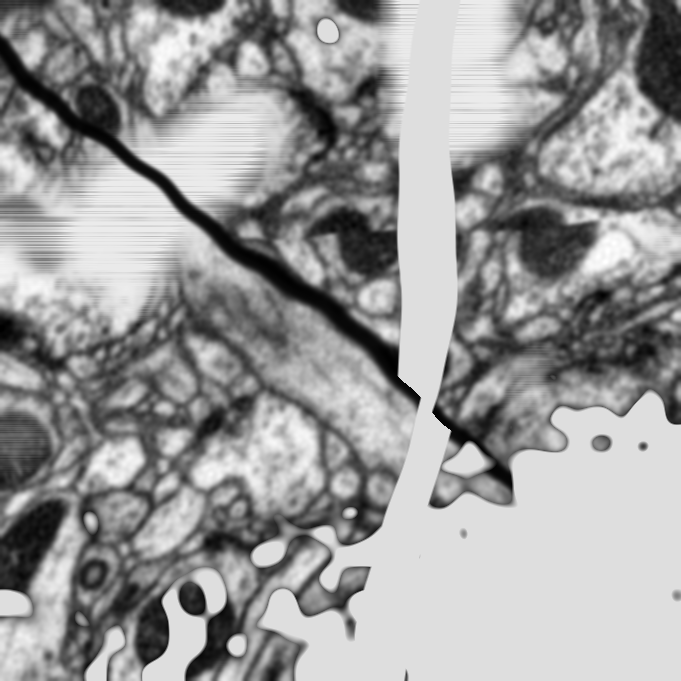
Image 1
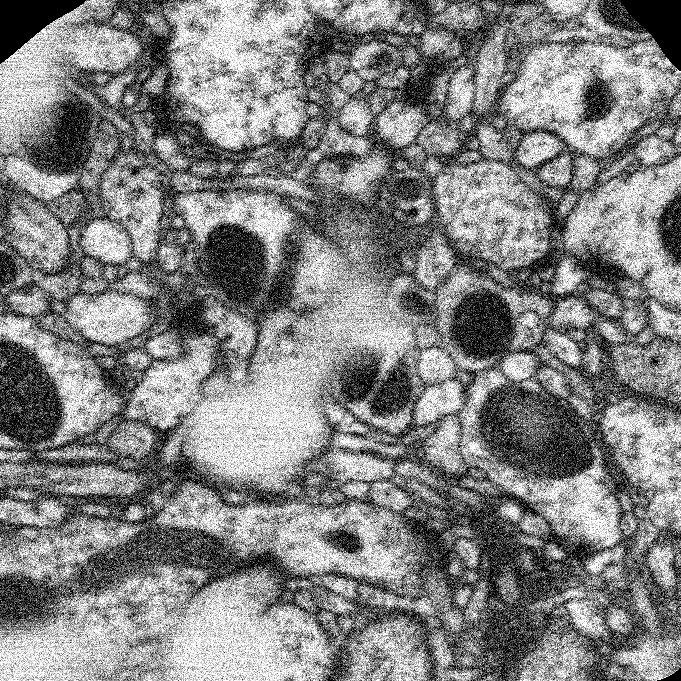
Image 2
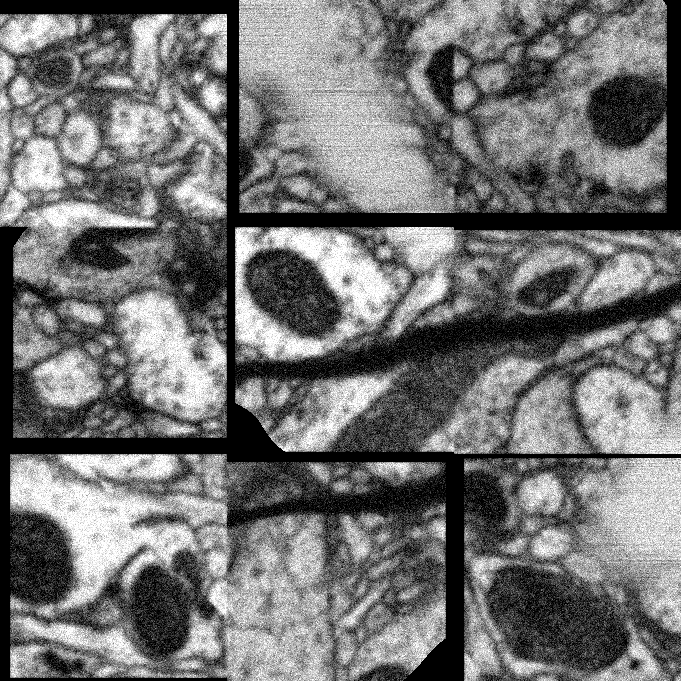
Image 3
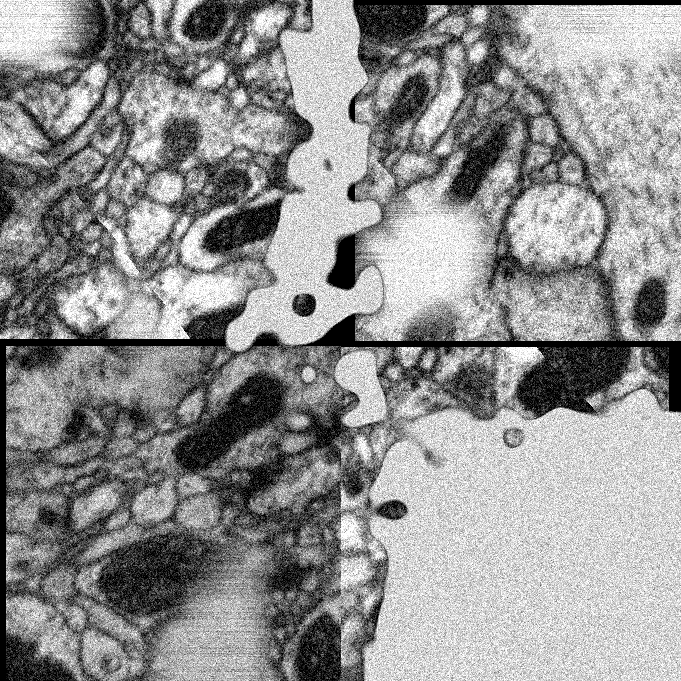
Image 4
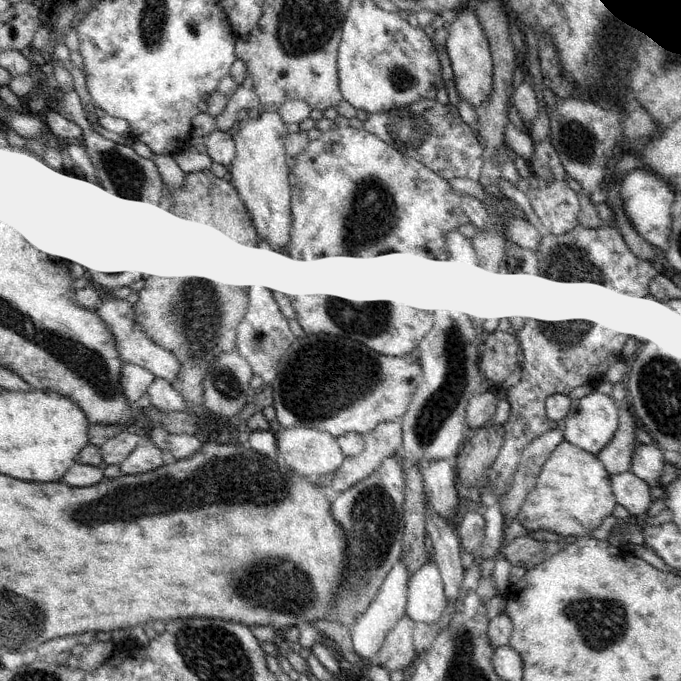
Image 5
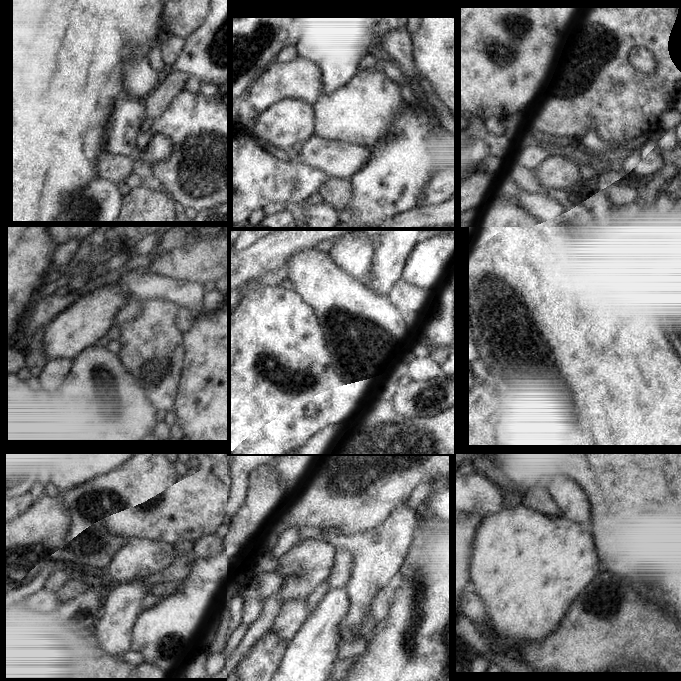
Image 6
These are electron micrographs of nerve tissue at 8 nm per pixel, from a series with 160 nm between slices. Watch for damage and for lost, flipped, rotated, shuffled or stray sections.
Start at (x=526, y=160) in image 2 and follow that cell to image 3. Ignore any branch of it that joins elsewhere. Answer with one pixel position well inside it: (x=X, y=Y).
(x=220, y=96)

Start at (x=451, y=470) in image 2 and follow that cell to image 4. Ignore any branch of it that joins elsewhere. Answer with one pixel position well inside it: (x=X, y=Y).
(x=101, y=617)

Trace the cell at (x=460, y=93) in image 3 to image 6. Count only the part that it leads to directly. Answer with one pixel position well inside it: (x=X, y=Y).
(x=290, y=123)

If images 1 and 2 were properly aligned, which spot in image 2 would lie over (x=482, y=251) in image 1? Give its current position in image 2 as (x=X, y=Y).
(x=487, y=375)

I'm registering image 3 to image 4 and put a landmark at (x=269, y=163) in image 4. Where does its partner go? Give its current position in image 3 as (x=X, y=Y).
(x=167, y=195)

